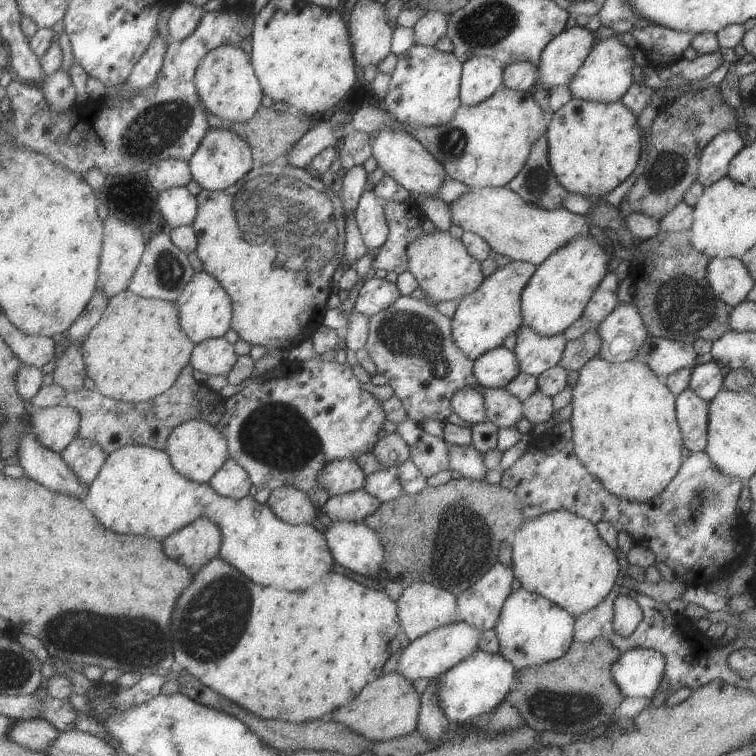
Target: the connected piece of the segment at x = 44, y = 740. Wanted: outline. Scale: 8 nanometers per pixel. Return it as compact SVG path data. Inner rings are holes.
M16 719L12 730L7 735L17 744L44 752L61 734L60 730L47 719Z

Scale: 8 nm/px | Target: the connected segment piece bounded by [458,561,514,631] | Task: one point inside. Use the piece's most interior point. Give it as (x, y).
(479, 605)

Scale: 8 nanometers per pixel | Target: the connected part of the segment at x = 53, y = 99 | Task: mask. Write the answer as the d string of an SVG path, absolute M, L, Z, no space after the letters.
M59 69L47 75L42 88L48 97L48 104L57 112L72 111L77 102L77 90L67 70Z

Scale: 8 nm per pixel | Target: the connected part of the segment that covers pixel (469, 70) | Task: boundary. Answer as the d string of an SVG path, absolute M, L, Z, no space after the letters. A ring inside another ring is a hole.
M473 57L464 63L462 104L473 106L488 99L503 84L503 66L489 57Z

